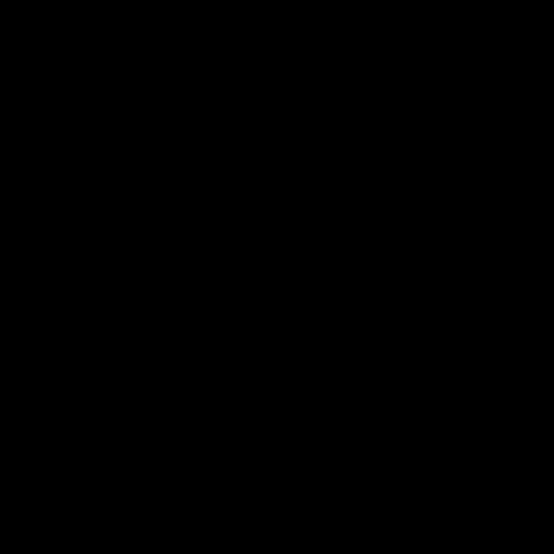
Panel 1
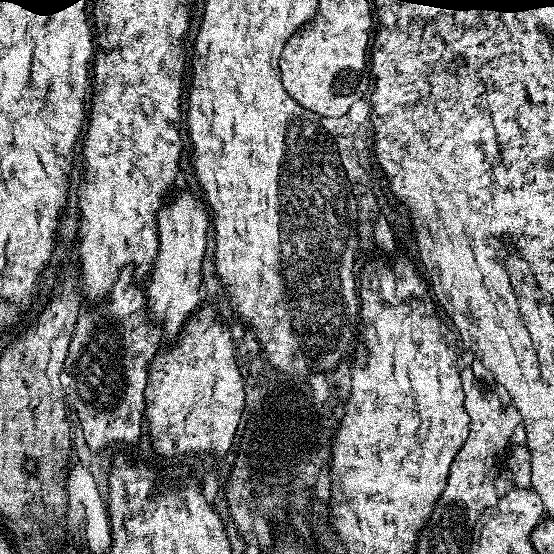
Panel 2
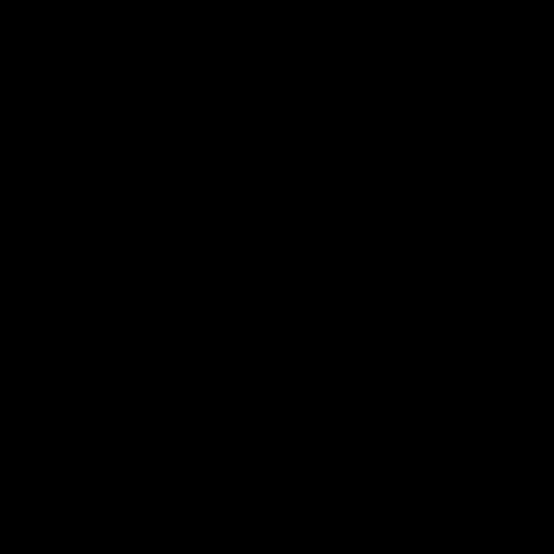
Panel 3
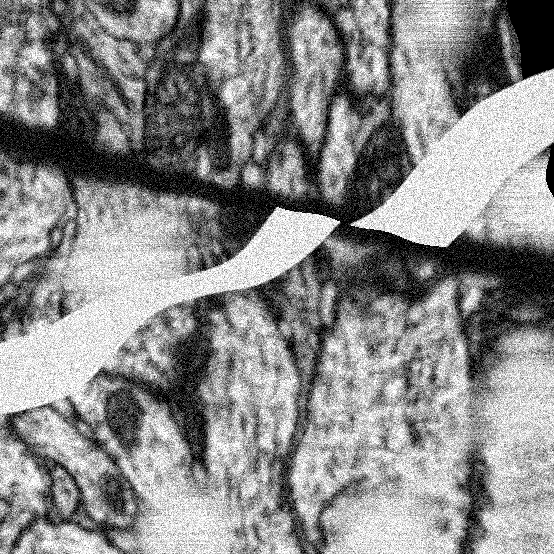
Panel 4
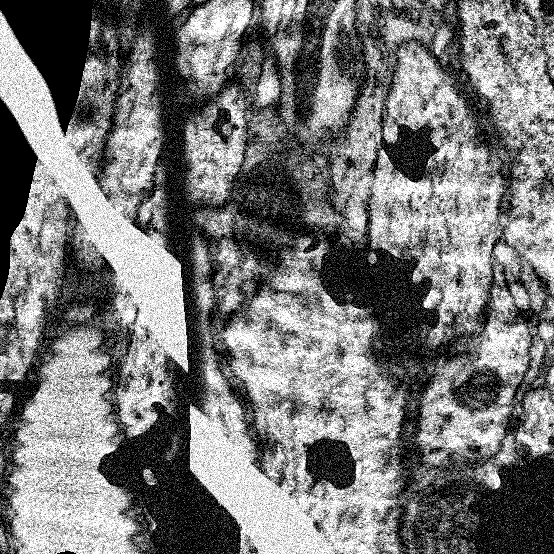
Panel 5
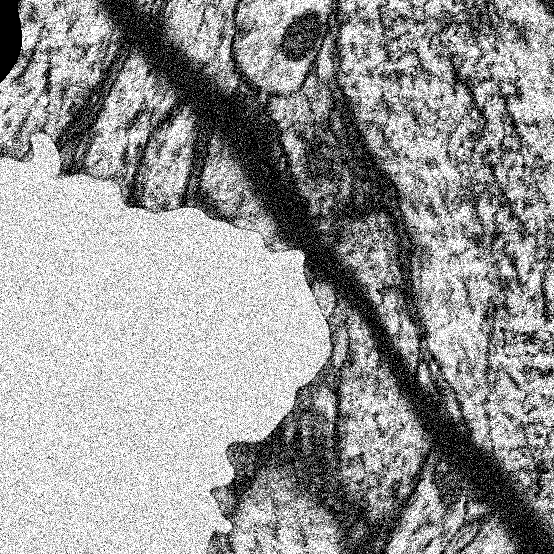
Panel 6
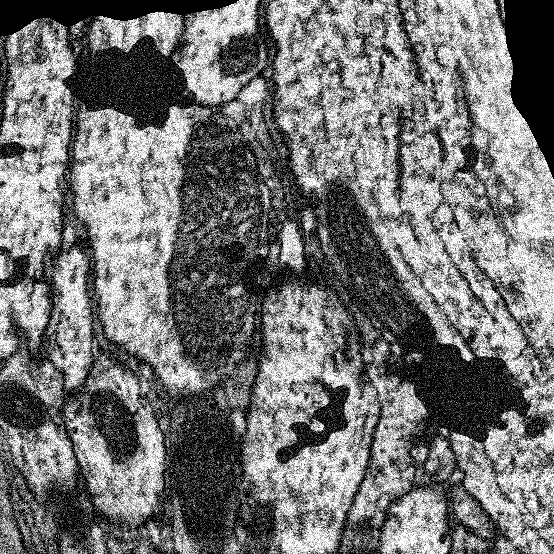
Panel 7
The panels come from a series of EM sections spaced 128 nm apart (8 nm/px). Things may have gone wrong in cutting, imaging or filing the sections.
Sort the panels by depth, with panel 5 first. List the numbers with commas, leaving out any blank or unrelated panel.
5, 4, 6, 2, 7

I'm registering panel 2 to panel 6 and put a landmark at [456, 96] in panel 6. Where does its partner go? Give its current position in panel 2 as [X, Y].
[485, 117]

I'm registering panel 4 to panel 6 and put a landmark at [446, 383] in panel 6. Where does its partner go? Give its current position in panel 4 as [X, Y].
[43, 248]

